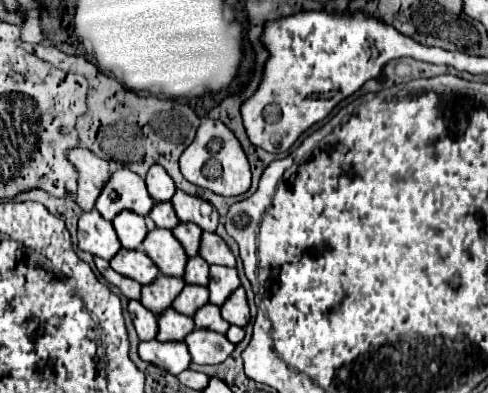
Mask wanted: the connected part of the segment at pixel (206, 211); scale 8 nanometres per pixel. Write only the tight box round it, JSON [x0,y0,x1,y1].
[172,190,218,232]

